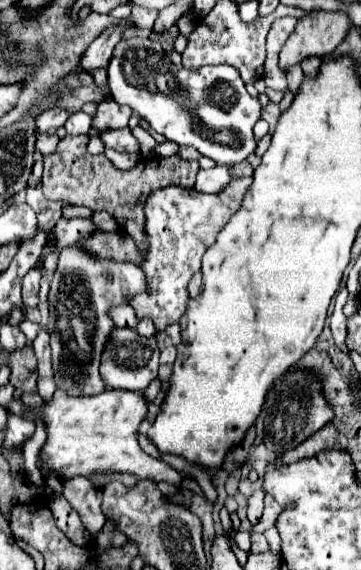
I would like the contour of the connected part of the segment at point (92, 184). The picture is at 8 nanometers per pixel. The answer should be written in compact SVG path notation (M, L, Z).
M65 135L55 155L43 157L43 195L53 201L63 201L69 205L85 205L93 211L107 211L113 217L117 217L119 225L127 235L135 239L135 245L139 251L147 251L149 237L145 231L145 201L151 195L151 191L169 187L169 185L181 185L185 189L192 189L196 182L199 164L197 161L183 161L177 155L173 157L147 157L141 159L133 169L121 171L117 169L105 155L89 155L85 145L89 137L69 137Z

